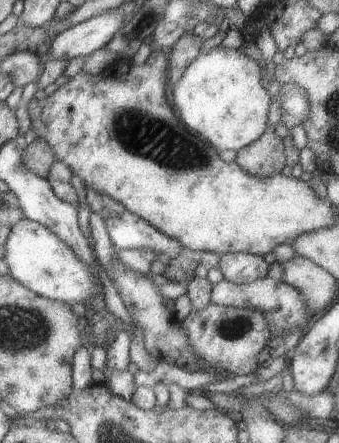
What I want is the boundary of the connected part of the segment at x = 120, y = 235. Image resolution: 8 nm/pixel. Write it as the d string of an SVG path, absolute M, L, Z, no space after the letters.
M131 212L107 215L103 221L115 249L146 249L159 255L158 260L163 263L180 255L183 249L178 240L162 234Z

